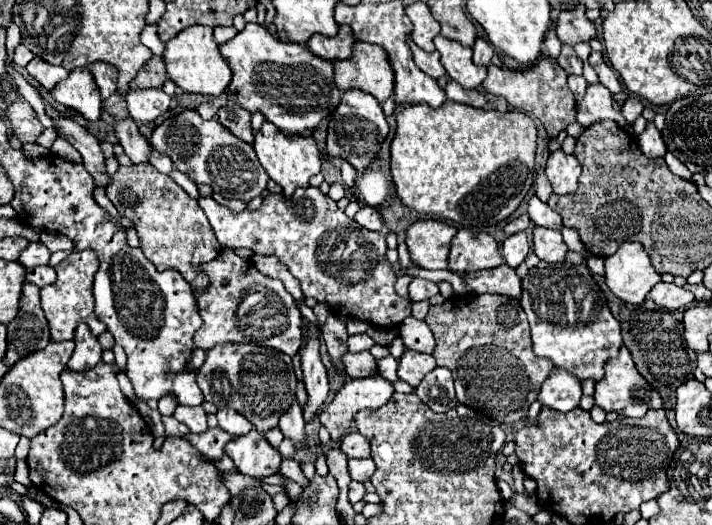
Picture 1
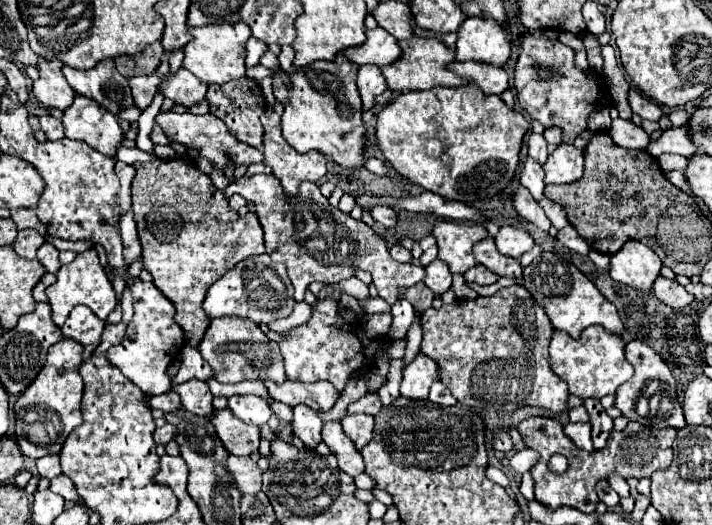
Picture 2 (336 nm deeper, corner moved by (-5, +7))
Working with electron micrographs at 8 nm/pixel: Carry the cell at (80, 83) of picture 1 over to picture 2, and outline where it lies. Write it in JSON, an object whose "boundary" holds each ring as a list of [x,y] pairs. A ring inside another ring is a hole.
{"boundary":[[[75,96],[73,104],[63,112],[63,128],[67,138],[83,140],[109,158],[115,158],[123,140],[117,116],[85,96]]]}

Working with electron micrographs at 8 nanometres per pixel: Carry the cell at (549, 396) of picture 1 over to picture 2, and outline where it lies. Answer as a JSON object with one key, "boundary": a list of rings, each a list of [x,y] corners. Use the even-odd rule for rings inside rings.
{"boundary":[[[589,326],[577,340],[569,338],[569,334],[561,334],[561,330],[553,330],[549,364],[551,370],[567,382],[569,392],[583,400],[615,394],[615,390],[633,376],[633,366],[625,360],[625,340],[617,334],[609,334],[603,326]]]}

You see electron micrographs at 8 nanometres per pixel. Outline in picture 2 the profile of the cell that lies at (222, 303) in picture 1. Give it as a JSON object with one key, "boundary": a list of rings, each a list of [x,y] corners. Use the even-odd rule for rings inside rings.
{"boundary":[[[261,254],[239,262],[223,278],[211,284],[203,302],[203,310],[209,314],[209,318],[243,316],[253,320],[255,324],[261,324],[261,322],[269,324],[277,318],[289,316],[293,312],[293,304],[295,304],[293,286],[289,282],[285,266],[275,264],[267,254]]]}

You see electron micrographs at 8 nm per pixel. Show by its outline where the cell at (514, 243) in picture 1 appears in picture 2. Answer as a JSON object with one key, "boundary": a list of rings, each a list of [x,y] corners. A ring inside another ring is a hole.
{"boundary":[[[503,226],[499,228],[497,236],[495,236],[495,244],[497,250],[509,258],[521,258],[521,254],[525,254],[527,250],[533,248],[533,238],[515,226]]]}

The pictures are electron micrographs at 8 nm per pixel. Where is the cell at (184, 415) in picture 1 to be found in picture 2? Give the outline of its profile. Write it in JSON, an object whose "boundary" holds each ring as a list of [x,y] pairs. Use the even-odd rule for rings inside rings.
{"boundary":[[[187,380],[187,382],[177,384],[173,390],[177,390],[177,394],[181,396],[181,404],[185,410],[189,410],[197,416],[207,416],[213,412],[213,406],[211,406],[213,396],[209,392],[207,382]]]}

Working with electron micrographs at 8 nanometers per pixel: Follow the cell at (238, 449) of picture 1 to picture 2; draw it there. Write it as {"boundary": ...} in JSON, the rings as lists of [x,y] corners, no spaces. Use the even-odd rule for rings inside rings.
{"boundary":[[[229,408],[213,410],[211,422],[225,450],[235,456],[249,456],[259,448],[259,428],[243,424]]]}

